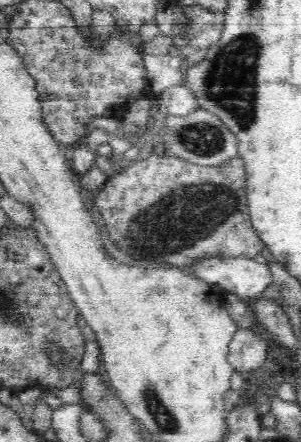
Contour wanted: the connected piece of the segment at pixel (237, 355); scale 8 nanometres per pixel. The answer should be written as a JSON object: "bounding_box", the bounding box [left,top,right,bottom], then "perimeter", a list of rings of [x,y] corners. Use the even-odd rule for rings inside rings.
{"bounding_box":[229,329,266,375],"perimeter":[[[239,329],[229,345],[229,365],[240,375],[258,370],[266,362],[266,334],[258,329]]]}

